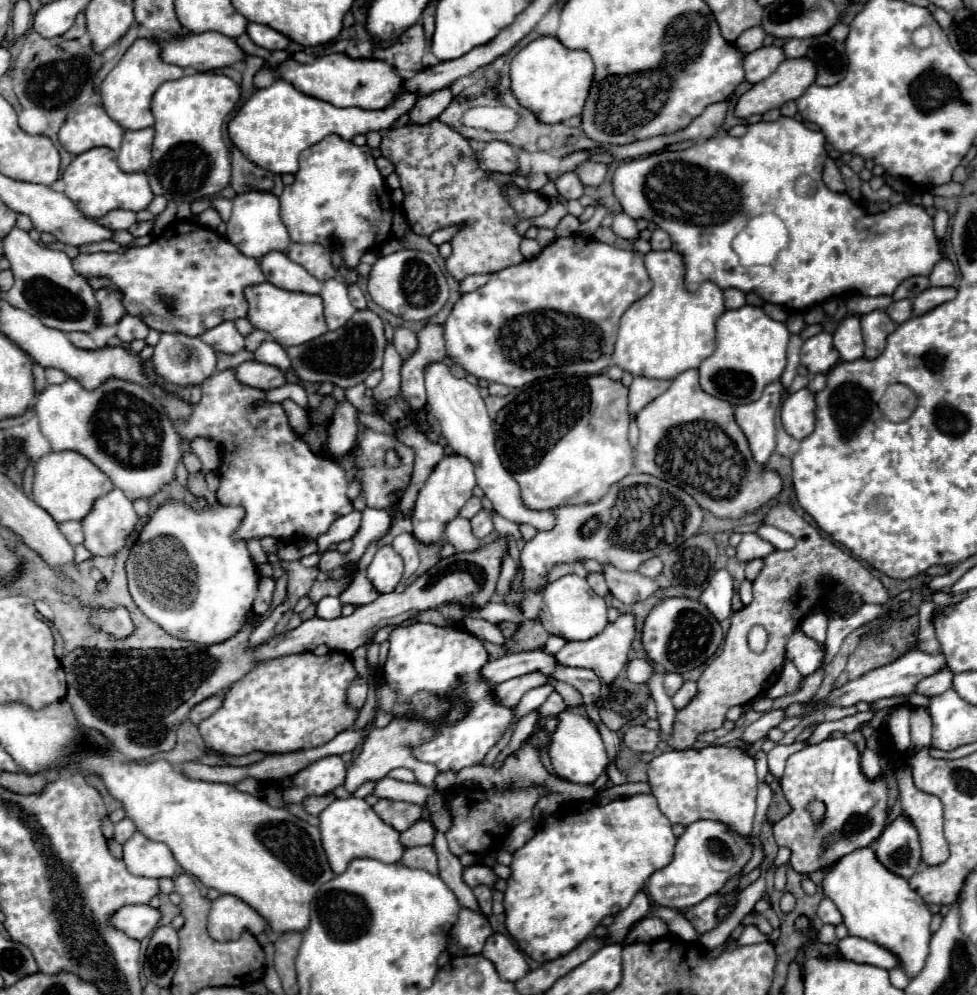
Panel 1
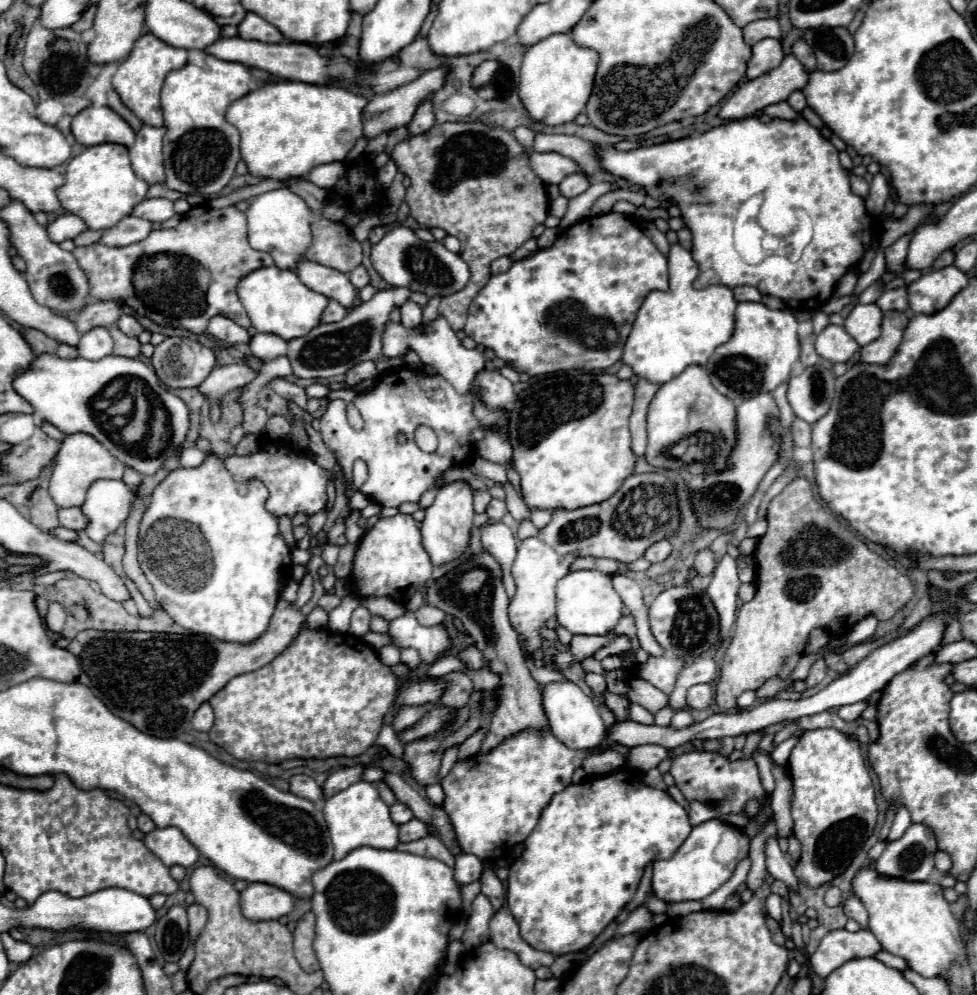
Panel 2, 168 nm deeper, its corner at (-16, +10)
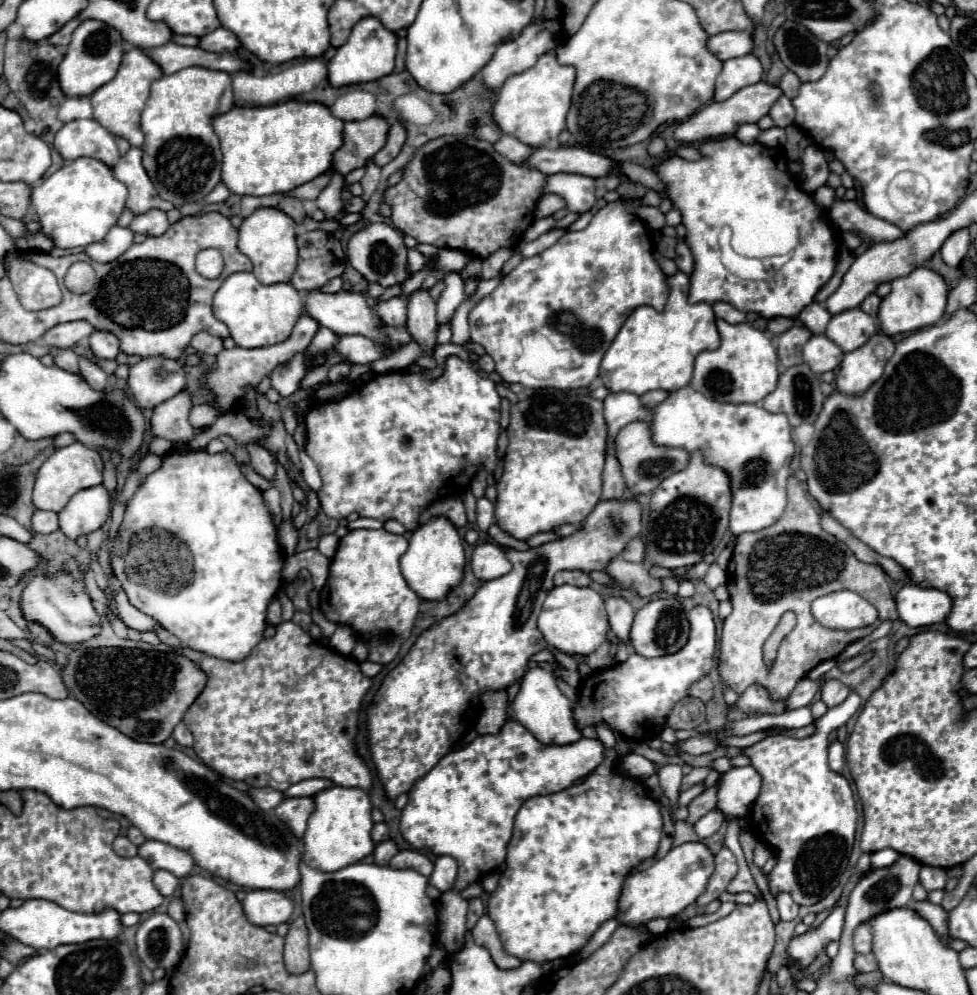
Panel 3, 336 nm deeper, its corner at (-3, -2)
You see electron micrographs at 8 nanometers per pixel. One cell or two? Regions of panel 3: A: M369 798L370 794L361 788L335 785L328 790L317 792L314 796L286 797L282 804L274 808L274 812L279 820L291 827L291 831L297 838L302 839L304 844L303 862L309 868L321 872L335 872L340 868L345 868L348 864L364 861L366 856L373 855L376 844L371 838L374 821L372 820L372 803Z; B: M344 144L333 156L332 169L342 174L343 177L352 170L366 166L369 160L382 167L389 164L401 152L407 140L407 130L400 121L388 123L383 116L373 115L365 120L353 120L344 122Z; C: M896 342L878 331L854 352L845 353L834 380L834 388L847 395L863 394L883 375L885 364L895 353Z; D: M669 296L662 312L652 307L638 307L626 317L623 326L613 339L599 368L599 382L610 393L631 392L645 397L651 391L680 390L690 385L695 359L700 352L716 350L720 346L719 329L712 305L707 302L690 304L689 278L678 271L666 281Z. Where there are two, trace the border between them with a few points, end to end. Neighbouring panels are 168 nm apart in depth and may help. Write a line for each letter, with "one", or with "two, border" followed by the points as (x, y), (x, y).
A: two, border (314, 796), (314, 809), (307, 818), (302, 838)
B: two, border (391, 124), (387, 132), (386, 142), (372, 158)
C: one
D: one

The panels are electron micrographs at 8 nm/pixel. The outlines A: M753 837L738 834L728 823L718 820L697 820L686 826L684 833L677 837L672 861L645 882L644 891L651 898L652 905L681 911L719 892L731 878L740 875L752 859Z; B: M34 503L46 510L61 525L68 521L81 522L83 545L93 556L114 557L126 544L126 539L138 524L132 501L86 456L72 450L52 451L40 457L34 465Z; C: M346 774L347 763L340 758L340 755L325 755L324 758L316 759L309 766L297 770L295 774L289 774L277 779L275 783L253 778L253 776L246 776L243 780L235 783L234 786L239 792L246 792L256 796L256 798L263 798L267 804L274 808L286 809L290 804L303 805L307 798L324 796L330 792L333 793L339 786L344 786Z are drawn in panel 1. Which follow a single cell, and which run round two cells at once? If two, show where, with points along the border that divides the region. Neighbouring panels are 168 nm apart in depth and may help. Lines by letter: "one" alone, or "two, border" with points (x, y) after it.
A: one
B: two, border (115, 487), (101, 497), (93, 505), (91, 511), (80, 521)
C: one

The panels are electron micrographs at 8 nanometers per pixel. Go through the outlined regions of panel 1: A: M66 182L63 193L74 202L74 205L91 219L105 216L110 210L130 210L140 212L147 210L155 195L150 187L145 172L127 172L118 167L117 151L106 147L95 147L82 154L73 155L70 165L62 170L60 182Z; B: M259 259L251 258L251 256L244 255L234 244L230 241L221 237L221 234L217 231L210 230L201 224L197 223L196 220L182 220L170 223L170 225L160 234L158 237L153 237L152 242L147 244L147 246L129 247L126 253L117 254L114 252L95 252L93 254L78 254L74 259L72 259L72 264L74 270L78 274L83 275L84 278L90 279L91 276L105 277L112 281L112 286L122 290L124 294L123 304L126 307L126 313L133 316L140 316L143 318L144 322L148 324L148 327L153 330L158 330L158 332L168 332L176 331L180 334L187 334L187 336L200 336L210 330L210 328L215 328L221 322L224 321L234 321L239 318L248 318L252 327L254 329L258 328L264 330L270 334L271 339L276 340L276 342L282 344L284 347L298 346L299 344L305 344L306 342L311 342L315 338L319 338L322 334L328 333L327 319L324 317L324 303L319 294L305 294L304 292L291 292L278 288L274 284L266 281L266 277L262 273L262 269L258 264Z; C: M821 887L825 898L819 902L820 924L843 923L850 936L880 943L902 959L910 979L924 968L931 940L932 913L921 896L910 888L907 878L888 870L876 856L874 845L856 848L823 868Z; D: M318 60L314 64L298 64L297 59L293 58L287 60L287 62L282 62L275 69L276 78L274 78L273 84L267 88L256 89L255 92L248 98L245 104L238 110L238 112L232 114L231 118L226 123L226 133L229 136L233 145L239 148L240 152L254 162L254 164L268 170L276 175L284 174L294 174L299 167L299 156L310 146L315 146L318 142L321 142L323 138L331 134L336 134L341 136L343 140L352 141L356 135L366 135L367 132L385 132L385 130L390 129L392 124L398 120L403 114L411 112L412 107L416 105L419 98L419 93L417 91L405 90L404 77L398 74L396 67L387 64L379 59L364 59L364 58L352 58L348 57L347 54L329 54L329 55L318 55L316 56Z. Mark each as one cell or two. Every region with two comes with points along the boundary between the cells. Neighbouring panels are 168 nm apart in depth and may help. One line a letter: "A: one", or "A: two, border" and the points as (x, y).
A: one
B: two, border (265, 281), (250, 285), (244, 291), (248, 304), (247, 316)
C: two, border (825, 897), (840, 912), (843, 922)
D: two, border (277, 77), (286, 79), (304, 93), (340, 107), (386, 107), (404, 88)

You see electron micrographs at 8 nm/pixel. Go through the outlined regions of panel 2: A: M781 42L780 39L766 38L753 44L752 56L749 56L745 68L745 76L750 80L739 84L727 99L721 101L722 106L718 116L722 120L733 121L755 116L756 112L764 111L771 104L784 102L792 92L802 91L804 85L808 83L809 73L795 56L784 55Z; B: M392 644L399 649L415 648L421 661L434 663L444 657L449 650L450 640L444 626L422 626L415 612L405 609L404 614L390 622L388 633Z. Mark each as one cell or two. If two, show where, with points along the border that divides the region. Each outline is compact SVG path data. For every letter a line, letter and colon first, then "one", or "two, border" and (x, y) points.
A: two, border (785, 57), (775, 67), (750, 79)
B: one

